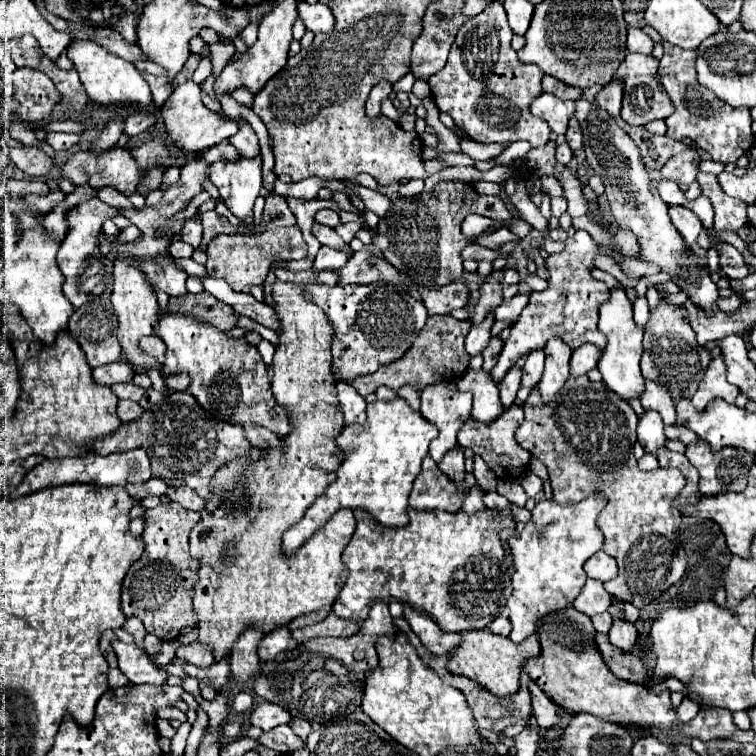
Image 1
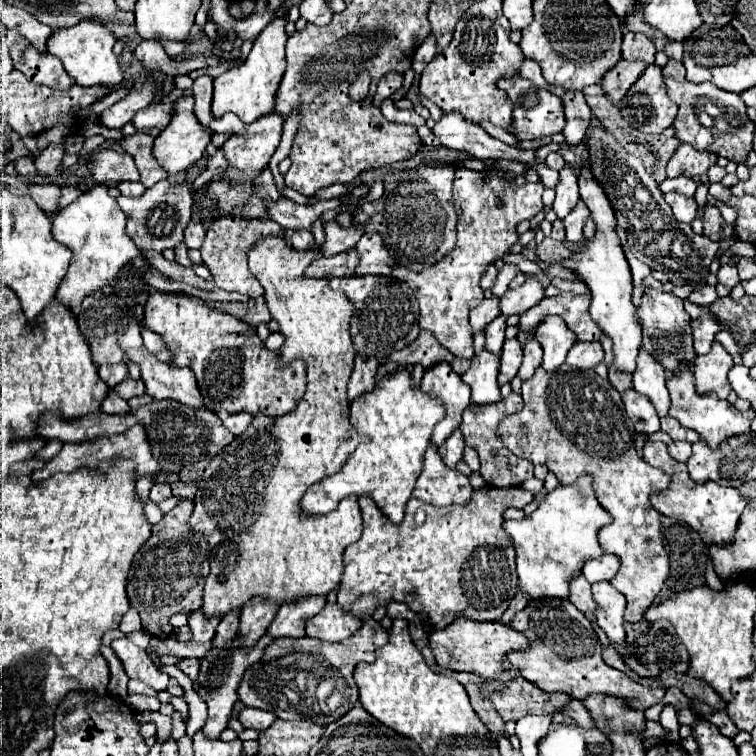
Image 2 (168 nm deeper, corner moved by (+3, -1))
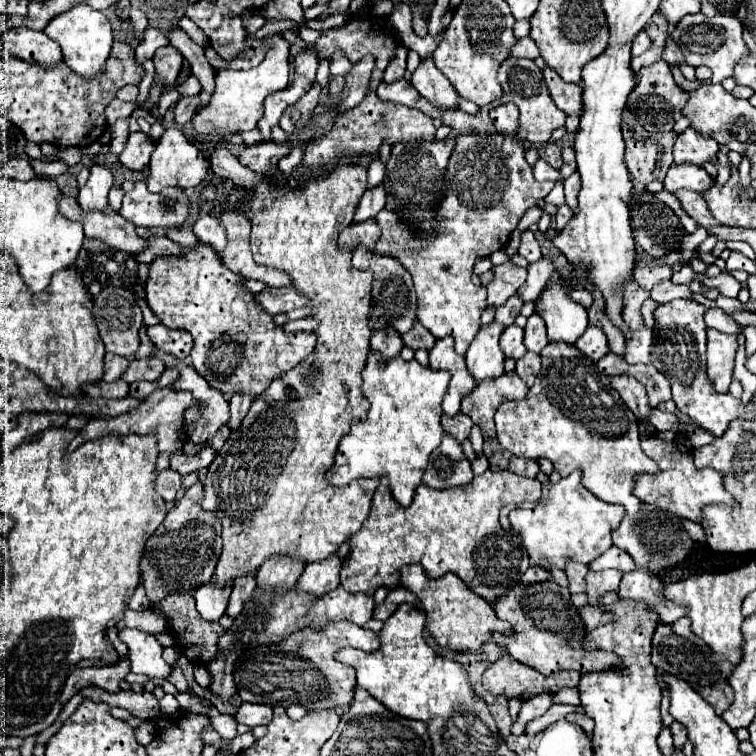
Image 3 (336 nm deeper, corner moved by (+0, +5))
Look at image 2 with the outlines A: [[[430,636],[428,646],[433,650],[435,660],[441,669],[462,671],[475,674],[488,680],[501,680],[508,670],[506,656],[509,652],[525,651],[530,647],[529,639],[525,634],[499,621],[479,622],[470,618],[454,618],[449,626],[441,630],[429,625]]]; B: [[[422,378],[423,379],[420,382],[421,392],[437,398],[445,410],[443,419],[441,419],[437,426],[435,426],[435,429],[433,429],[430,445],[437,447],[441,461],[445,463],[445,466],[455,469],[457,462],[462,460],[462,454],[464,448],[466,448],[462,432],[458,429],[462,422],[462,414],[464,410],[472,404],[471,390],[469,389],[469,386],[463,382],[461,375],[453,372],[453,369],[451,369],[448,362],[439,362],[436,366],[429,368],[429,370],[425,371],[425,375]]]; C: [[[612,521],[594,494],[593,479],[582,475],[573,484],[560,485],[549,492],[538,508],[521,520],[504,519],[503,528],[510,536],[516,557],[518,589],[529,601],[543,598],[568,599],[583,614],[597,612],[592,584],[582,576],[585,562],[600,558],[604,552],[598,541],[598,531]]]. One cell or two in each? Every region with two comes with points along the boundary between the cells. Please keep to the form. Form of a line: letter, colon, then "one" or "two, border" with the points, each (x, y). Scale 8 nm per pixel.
A: one
B: two, border (457, 430), (455, 429), (446, 438), (439, 449)
C: two, border (581, 575), (578, 574), (569, 583), (568, 599)

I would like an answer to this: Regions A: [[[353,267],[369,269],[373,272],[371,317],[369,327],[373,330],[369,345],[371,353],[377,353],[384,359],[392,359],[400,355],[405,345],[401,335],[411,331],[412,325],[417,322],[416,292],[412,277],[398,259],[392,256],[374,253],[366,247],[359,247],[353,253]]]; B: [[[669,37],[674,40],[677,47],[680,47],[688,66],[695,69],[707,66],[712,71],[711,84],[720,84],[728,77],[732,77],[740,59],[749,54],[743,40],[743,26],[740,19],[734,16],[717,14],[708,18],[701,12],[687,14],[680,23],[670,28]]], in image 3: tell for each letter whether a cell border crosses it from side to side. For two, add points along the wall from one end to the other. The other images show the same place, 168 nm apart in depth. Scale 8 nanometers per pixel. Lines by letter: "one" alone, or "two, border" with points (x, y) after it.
A: two, border (373, 332), (392, 328), (400, 335)
B: one

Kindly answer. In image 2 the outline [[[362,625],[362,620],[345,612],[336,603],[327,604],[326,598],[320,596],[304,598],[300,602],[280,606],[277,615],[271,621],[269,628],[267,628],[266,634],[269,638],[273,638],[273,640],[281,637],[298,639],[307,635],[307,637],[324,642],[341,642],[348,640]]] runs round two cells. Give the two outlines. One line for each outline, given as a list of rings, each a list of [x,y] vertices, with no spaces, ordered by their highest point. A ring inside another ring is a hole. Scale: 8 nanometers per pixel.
[[[320,596],[304,598],[300,602],[280,606],[277,615],[267,628],[267,636],[273,640],[281,637],[293,639],[304,637],[306,635],[305,624],[309,618],[320,614],[325,605],[326,598]]]
[[[326,603],[320,614],[309,618],[305,629],[307,637],[324,642],[341,642],[348,640],[362,625],[362,620],[345,612],[341,606]]]

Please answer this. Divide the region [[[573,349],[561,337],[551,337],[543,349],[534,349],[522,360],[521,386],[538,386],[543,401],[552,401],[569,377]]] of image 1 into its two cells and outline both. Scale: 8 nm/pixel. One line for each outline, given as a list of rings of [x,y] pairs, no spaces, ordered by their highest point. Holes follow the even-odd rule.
[[[551,337],[544,347],[545,367],[538,389],[543,401],[552,401],[569,377],[569,363],[573,349],[561,337]]]
[[[534,349],[522,360],[521,386],[527,389],[538,386],[545,367],[545,353],[543,349]]]

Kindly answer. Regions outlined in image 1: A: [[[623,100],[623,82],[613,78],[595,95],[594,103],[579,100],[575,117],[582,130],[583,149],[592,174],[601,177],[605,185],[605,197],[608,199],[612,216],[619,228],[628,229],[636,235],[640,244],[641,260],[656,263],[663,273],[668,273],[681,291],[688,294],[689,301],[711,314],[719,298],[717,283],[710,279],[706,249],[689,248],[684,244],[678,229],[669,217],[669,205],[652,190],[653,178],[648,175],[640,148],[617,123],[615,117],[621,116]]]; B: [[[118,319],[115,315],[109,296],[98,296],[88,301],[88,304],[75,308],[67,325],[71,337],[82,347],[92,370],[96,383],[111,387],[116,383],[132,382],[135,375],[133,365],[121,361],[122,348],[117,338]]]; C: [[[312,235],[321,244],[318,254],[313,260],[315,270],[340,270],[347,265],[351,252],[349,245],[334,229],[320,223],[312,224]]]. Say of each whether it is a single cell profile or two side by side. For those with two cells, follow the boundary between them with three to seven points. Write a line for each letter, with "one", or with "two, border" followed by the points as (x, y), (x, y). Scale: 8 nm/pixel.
A: two, border (594, 101), (604, 109), (614, 117)
B: two, border (120, 360), (102, 364), (93, 370)
C: two, border (321, 246), (325, 245), (332, 248), (349, 250)

